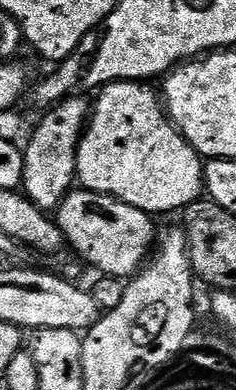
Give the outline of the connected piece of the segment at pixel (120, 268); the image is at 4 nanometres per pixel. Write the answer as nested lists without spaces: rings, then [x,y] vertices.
[[[83,188],[73,189],[72,193],[64,197],[58,211],[58,221],[60,231],[64,234],[64,241],[69,247],[73,246],[90,265],[97,266],[101,275],[125,280],[131,279],[145,265],[150,247],[158,234],[158,230],[152,227],[153,215],[147,214],[145,210],[139,210],[117,198]]]

